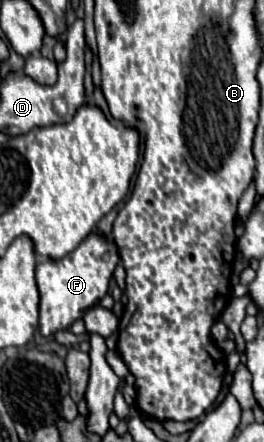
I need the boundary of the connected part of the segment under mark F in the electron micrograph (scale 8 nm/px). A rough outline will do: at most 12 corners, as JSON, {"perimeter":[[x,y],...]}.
{"perimeter":[[92,231],[62,259],[38,257],[40,333],[68,329],[120,263]]}

